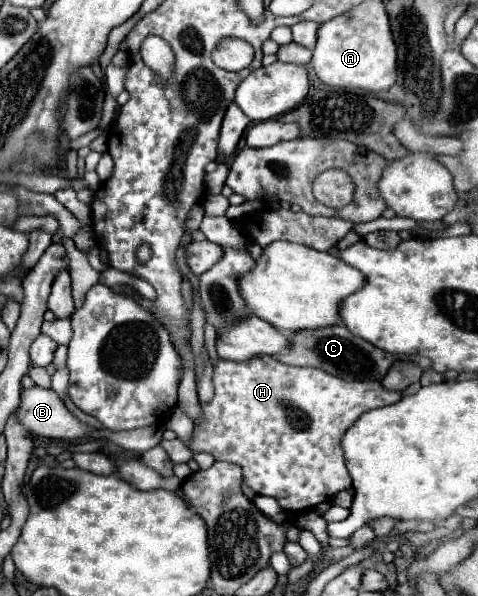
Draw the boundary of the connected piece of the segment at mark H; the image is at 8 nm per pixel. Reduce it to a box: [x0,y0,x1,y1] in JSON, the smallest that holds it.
[192,356,400,512]

